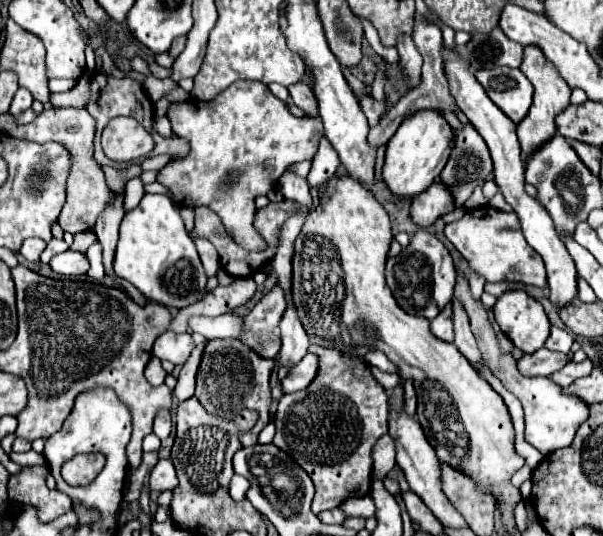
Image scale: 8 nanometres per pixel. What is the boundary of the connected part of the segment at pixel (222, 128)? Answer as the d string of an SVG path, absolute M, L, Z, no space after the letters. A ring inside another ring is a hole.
M236 80L210 102L192 100L192 102L170 104L166 116L172 122L174 134L180 138L186 138L190 142L192 150L190 150L188 158L174 160L166 168L162 168L158 172L156 180L174 194L176 204L180 200L184 206L192 206L192 208L200 206L200 204L208 206L222 218L224 226L232 232L232 236L244 248L262 250L264 240L256 234L256 230L252 226L252 220L256 214L254 198L260 194L268 194L290 164L314 158L318 140L324 136L322 118L320 116L296 118L288 110L288 106L268 90L266 84L254 82L254 80Z

